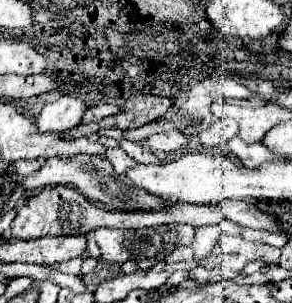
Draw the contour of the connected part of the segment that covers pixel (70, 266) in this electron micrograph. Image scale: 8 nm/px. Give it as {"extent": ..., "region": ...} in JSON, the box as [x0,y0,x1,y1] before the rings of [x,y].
{"extent":[57,257,83,275],"region":[[[73,257],[73,259],[69,259],[69,261],[59,263],[57,269],[59,269],[61,273],[73,273],[73,275],[79,275],[81,265],[83,265],[83,257]]]}

